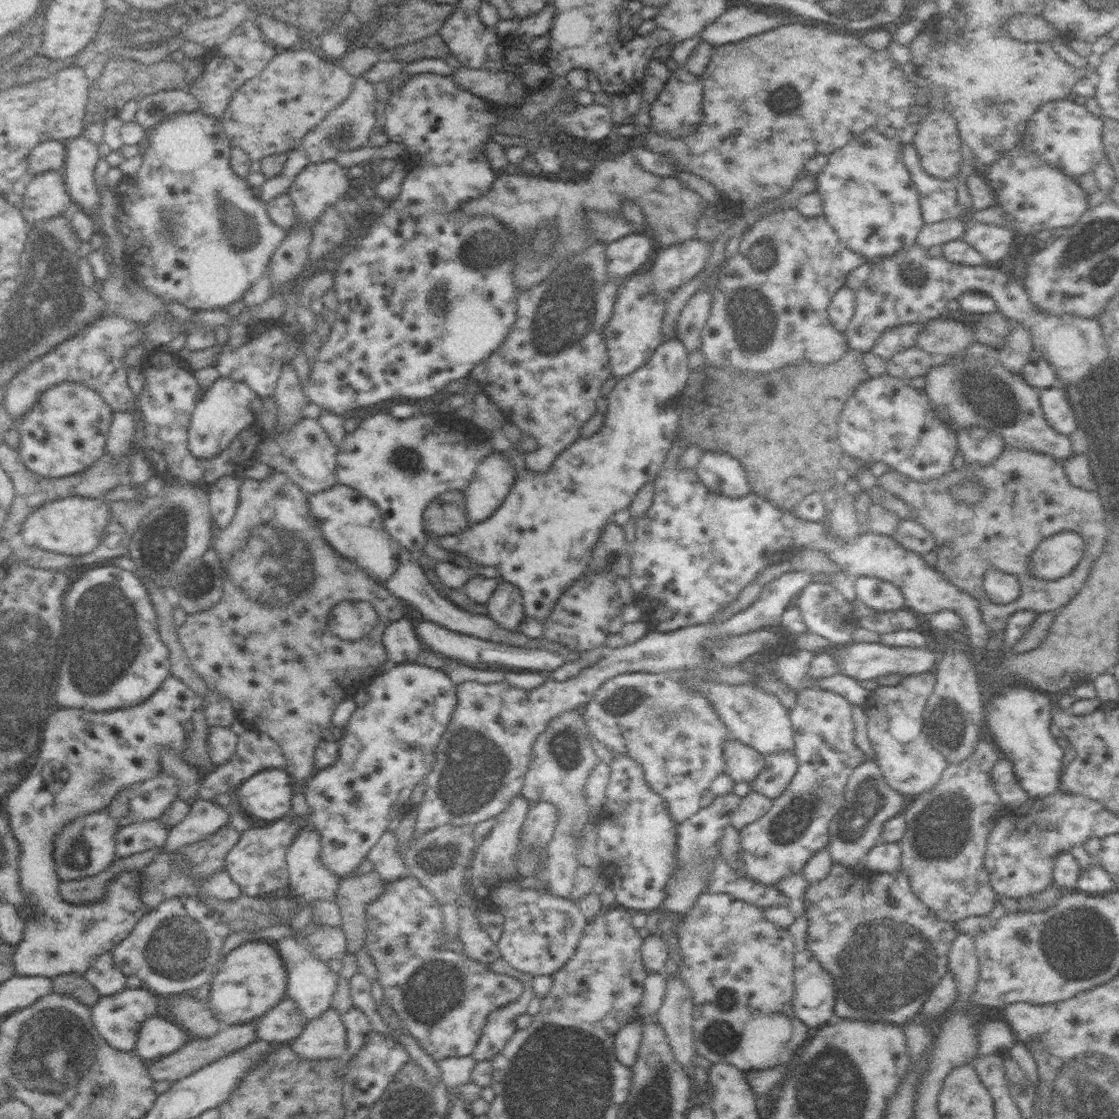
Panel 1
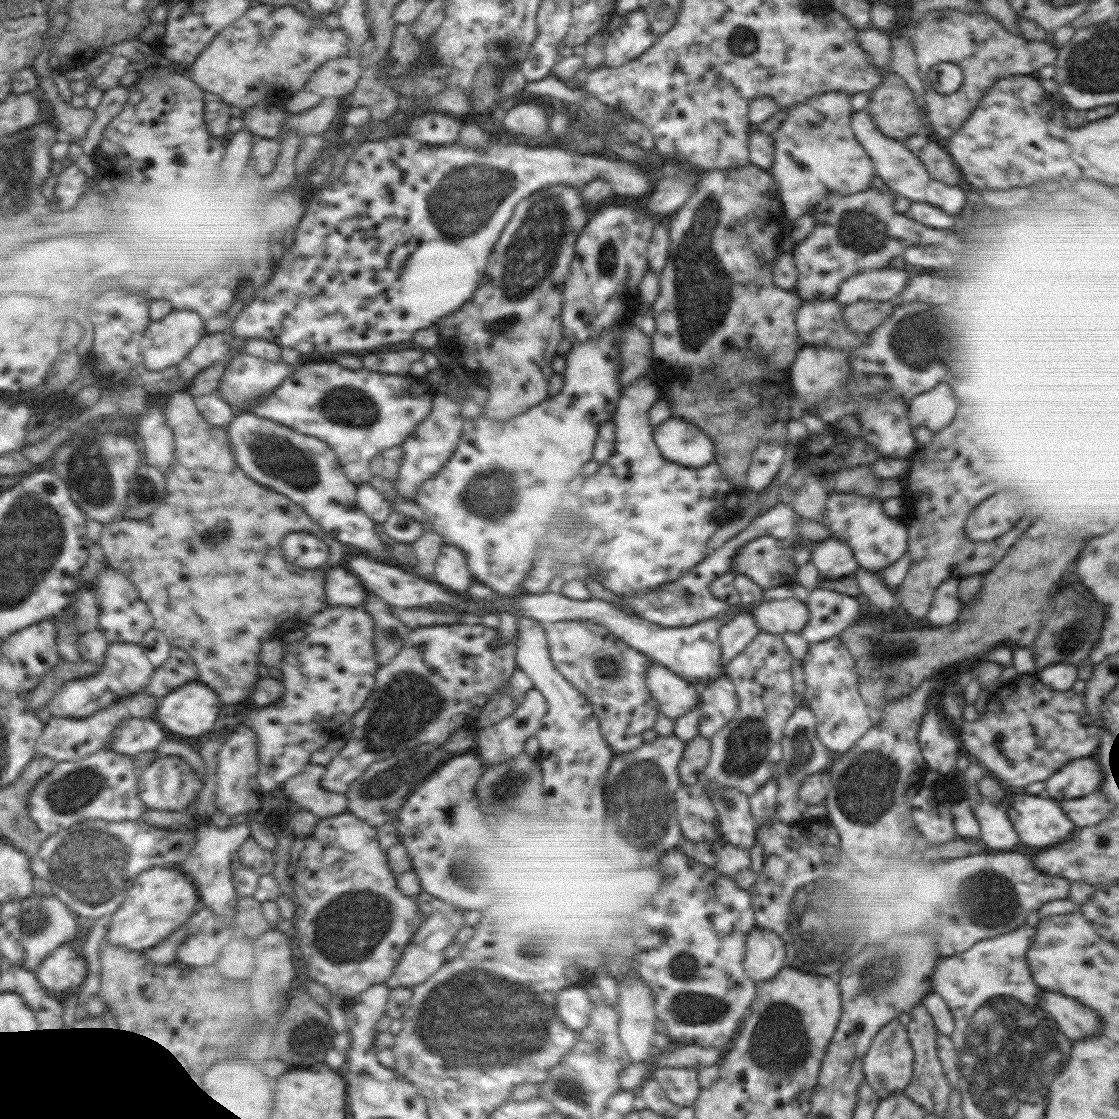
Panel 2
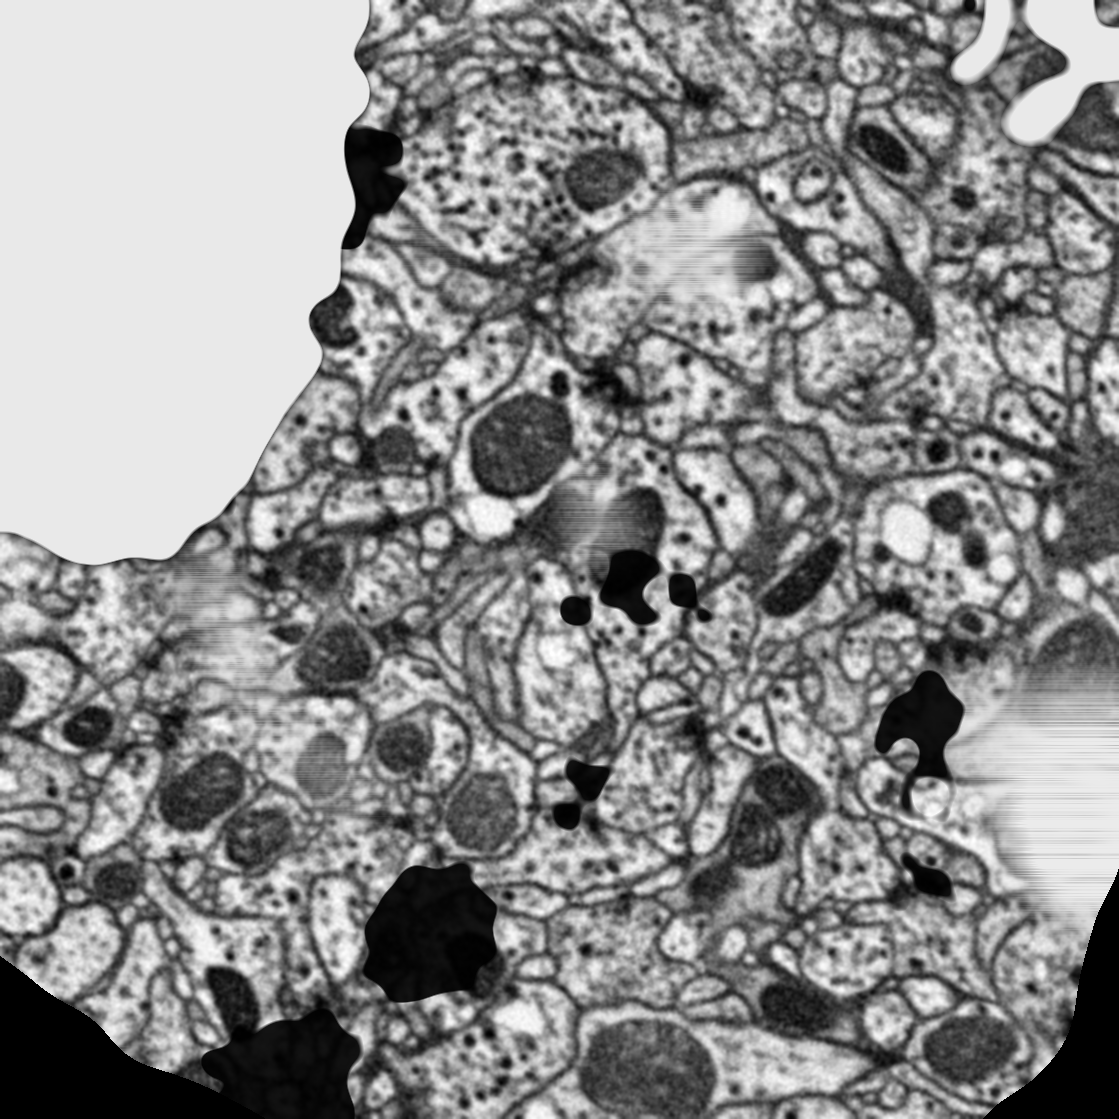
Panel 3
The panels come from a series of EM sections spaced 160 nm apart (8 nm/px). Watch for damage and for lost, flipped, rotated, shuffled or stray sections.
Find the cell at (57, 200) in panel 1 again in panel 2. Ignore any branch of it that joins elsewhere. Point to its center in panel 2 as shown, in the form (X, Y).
(20, 111)

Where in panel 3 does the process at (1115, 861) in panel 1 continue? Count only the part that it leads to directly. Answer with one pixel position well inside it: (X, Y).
(887, 1021)

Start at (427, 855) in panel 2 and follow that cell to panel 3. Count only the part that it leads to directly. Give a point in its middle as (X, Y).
(311, 746)

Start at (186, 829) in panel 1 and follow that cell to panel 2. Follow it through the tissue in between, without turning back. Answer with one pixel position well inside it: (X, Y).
(137, 735)

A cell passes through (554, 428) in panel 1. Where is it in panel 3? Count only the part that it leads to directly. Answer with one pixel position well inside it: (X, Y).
(626, 271)

